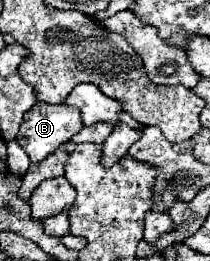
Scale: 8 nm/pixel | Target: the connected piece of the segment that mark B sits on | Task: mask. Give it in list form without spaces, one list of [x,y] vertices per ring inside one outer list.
[[[37,102],[29,112],[25,112],[17,142],[29,154],[31,162],[41,162],[57,146],[71,140],[81,126],[81,112],[77,108]]]

